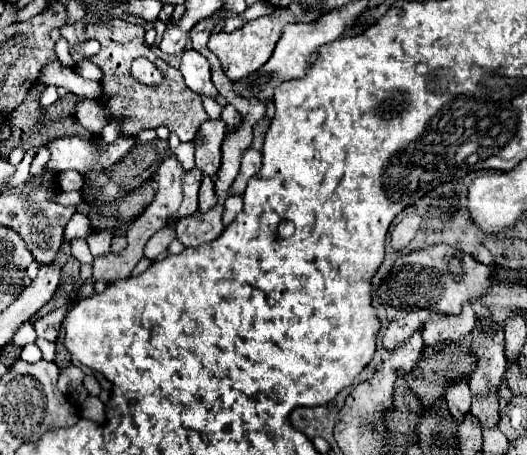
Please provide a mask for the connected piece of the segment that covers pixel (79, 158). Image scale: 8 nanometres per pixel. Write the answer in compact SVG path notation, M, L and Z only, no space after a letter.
M122 133L114 143L106 143L102 137L96 137L96 141L86 141L80 137L52 139L48 143L50 159L44 165L44 171L62 173L74 169L82 175L90 171L104 171L116 161L120 161L132 149L134 143L134 137Z

